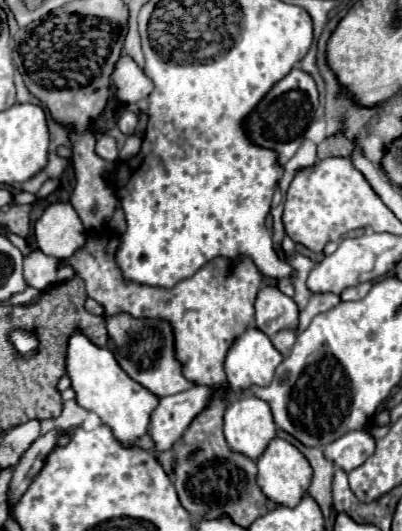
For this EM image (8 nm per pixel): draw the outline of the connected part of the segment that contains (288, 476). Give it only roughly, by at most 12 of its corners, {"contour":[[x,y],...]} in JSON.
{"contour":[[273,438],[257,460],[257,482],[275,504],[295,508],[311,464]]}

